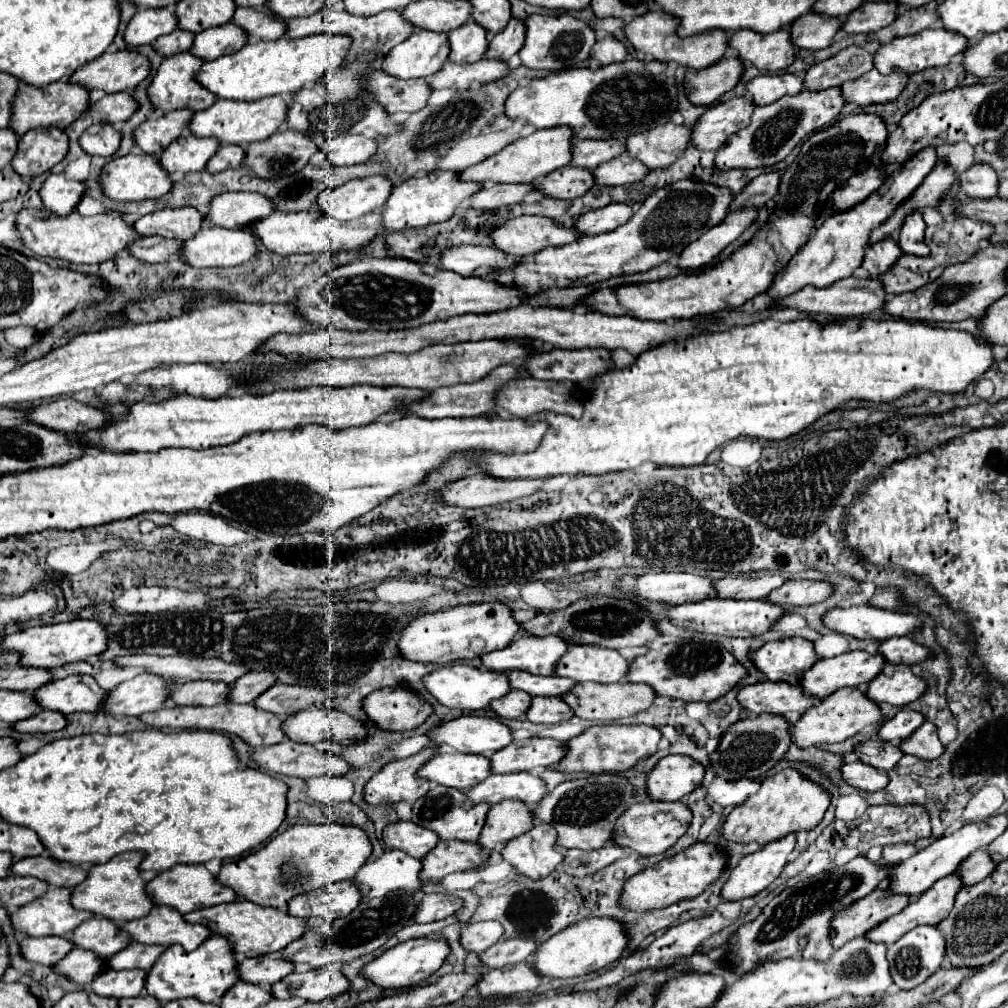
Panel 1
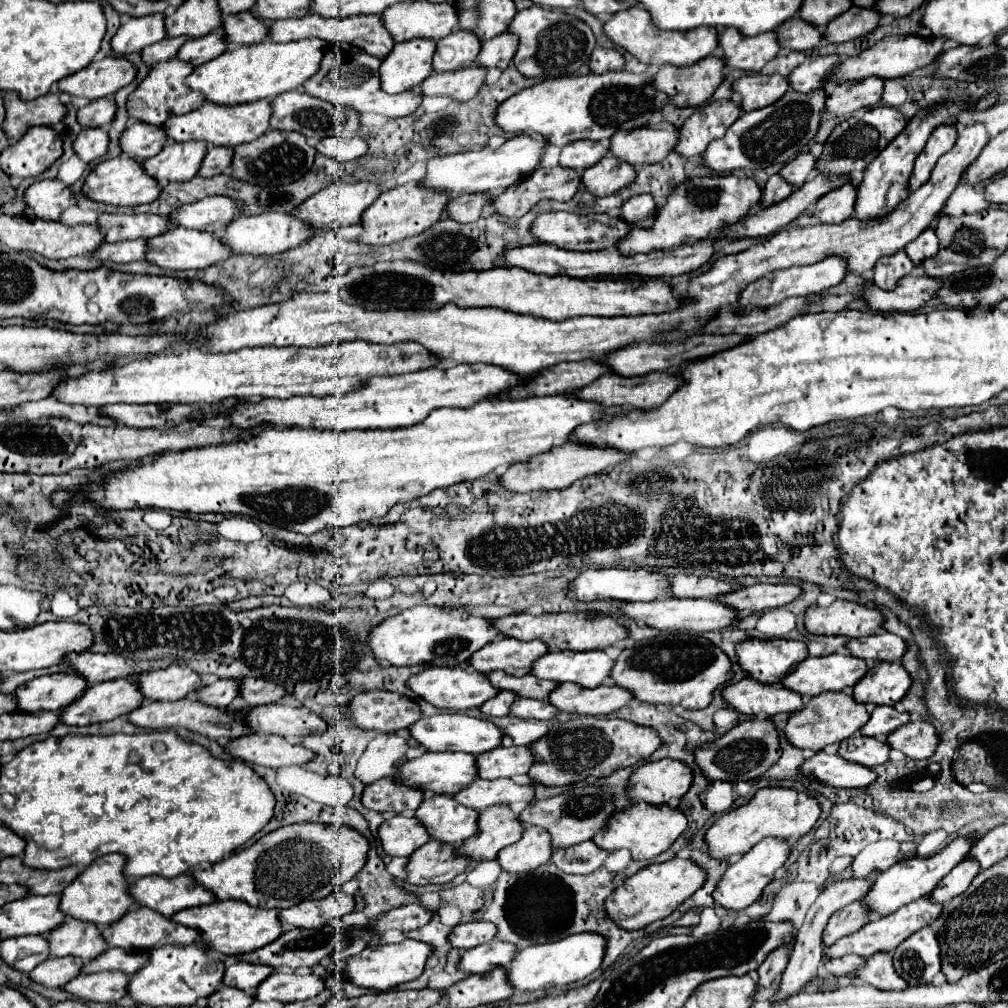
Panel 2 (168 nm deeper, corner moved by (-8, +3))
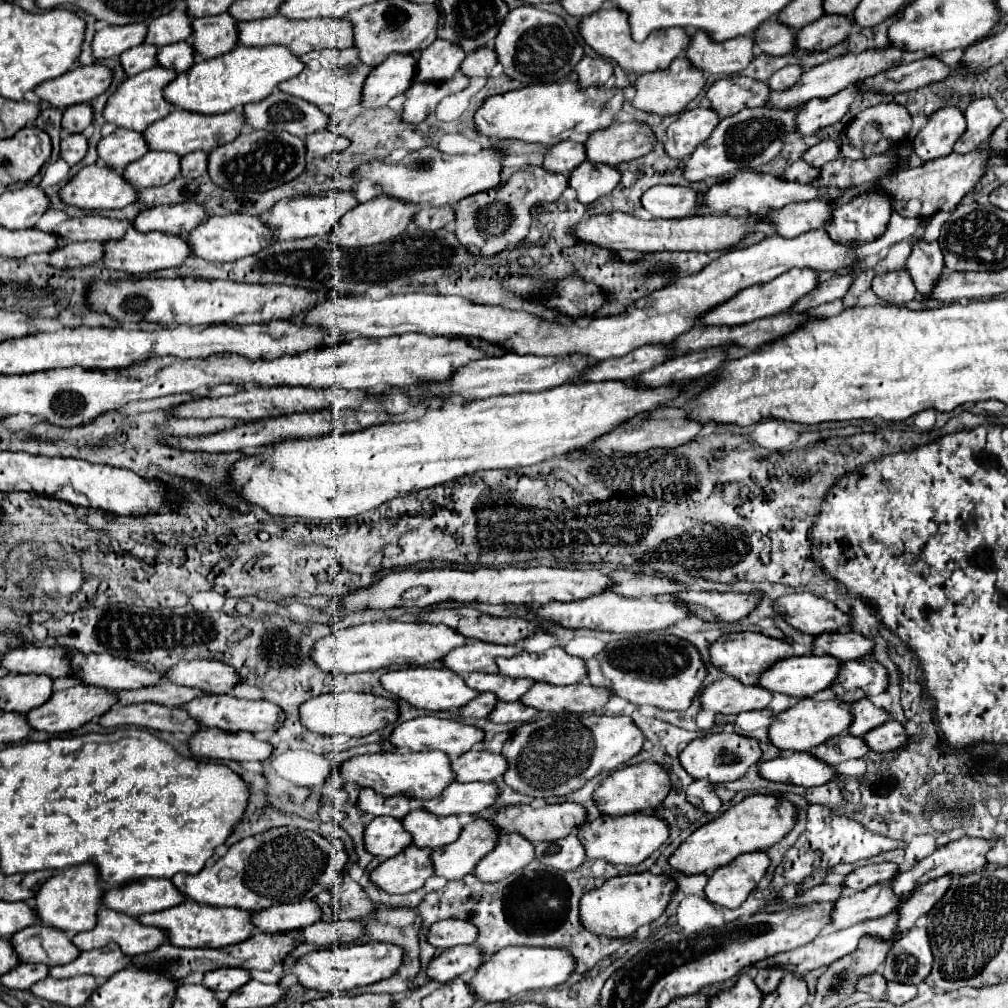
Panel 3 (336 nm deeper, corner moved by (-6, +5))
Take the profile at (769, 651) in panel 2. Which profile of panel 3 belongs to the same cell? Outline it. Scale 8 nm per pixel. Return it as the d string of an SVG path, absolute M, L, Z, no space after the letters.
M728 633L710 645L710 663L716 669L724 671L726 675L742 681L744 685L756 685L758 675L762 671L766 671L778 659L784 659L790 655L794 655L794 653L792 653L792 647L788 641L772 639L762 633Z

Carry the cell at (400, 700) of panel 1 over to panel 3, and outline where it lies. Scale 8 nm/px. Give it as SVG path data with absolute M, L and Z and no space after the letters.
M324 693L312 697L300 705L300 723L320 735L346 735L346 737L364 737L374 731L384 729L398 717L398 705L392 699L376 697L370 693Z

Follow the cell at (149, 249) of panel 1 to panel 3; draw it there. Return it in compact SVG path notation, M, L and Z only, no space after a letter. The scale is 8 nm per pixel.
M82 241L82 243L66 243L50 253L48 265L56 269L70 269L70 267L84 267L100 261L102 257L102 243L98 241Z

